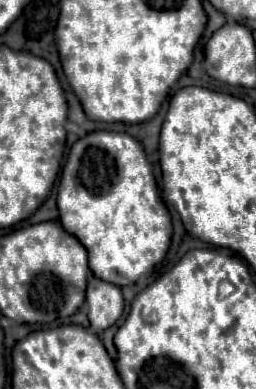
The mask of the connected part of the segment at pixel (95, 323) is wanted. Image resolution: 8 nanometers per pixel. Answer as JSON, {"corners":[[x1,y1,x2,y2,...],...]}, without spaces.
{"corners":[[91,278,87,286,87,308,91,330,101,334,109,326,113,326,123,314,123,294,121,288,103,282,99,278]]}

